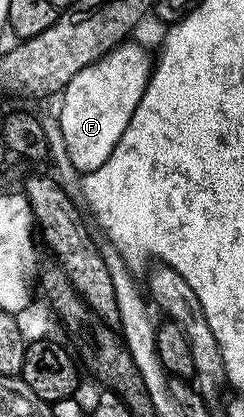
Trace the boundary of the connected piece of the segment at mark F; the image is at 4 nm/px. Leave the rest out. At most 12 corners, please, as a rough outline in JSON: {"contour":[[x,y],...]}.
{"contour":[[121,43],[59,96],[81,173],[114,153],[154,59]]}

